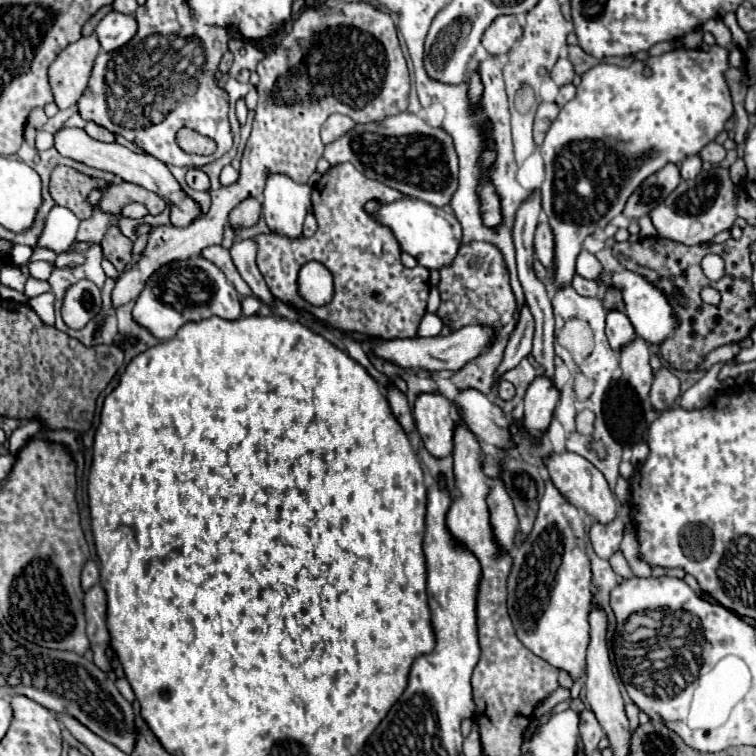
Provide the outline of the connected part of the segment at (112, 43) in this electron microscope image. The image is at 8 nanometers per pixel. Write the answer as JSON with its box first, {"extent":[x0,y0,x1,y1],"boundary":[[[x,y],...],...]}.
{"extent":[95,11,137,51],"boundary":[[[111,11],[99,21],[95,33],[105,51],[115,51],[133,39],[137,33],[137,21],[133,15]]]}

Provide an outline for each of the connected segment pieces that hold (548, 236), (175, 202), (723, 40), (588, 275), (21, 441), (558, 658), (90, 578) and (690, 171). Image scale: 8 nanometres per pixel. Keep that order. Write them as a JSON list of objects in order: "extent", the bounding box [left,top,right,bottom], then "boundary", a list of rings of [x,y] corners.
[{"extent":[535,223,555,273],"boundary":[[[539,223],[535,231],[535,247],[537,247],[537,257],[539,261],[547,267],[549,273],[553,273],[555,265],[555,237],[553,231],[547,223]]]},{"extent":[55,127,199,227],"boundary":[[[61,127],[55,135],[55,149],[59,151],[59,155],[63,157],[69,157],[69,159],[75,159],[75,161],[81,161],[89,167],[95,167],[95,169],[103,169],[103,171],[111,171],[115,175],[119,175],[121,179],[129,181],[129,183],[135,183],[135,185],[141,185],[157,195],[165,195],[165,199],[171,203],[171,223],[175,227],[187,227],[191,221],[195,221],[195,217],[199,215],[199,207],[181,191],[179,183],[175,181],[175,177],[169,173],[169,169],[155,157],[143,153],[143,155],[137,155],[133,151],[129,151],[127,147],[119,145],[119,143],[103,143],[103,141],[97,141],[97,139],[91,139],[83,129],[79,127]]]},{"extent":[703,19,733,47],"boundary":[[[711,19],[703,25],[703,31],[709,31],[713,33],[713,37],[717,39],[717,45],[719,47],[731,47],[733,45],[733,39],[731,39],[731,31],[729,27],[721,21],[721,19]]]},{"extent":[577,251,603,283],"boundary":[[[581,251],[579,257],[577,257],[577,273],[585,279],[591,279],[595,283],[599,283],[599,277],[603,273],[603,267],[601,263],[597,261],[597,257],[593,253],[587,253],[587,251]]]},{"extent":[9,421,41,455],"boundary":[[[25,421],[19,429],[13,431],[11,439],[9,439],[9,453],[11,455],[17,455],[21,451],[21,447],[27,445],[27,441],[37,435],[41,429],[41,423],[39,421]]]},{"extent":[507,483,591,679],"boundary":[[[547,483],[545,495],[539,501],[539,513],[537,513],[537,519],[535,519],[535,525],[533,525],[531,533],[527,535],[527,539],[523,541],[519,551],[513,551],[513,569],[511,569],[511,575],[509,575],[507,589],[509,589],[509,599],[507,599],[509,615],[513,619],[513,627],[517,631],[519,641],[527,649],[531,649],[535,655],[539,655],[541,659],[551,663],[553,667],[559,667],[559,669],[567,671],[573,679],[583,677],[585,675],[585,647],[589,645],[589,621],[587,621],[587,615],[591,611],[591,563],[589,563],[589,557],[585,555],[585,525],[583,525],[583,517],[581,517],[577,507],[573,507],[567,499],[561,499],[561,493],[553,487],[553,483]]]},{"extent":[81,561,99,591],"boundary":[[[87,561],[87,565],[83,567],[83,573],[81,573],[81,587],[83,587],[83,591],[89,591],[97,583],[99,583],[99,569],[97,569],[95,561]]]},{"extent":[679,155,701,179],"boundary":[[[699,155],[687,157],[687,159],[681,163],[679,171],[681,171],[681,179],[695,179],[695,177],[701,173],[701,159],[699,159]]]}]

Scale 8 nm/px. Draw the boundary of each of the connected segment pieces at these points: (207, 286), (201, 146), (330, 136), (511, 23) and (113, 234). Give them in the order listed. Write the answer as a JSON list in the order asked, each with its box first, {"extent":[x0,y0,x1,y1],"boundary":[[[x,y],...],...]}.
[{"extent":[131,255,241,341],"boundary":[[[195,255],[193,259],[169,263],[157,269],[149,277],[141,295],[137,297],[131,315],[153,337],[165,341],[165,339],[173,339],[177,329],[189,321],[201,321],[213,315],[221,319],[229,319],[229,321],[239,319],[241,301],[239,301],[239,293],[227,281],[221,269],[215,263],[203,259],[201,255]]]},{"extent":[176,127,215,155],"boundary":[[[183,127],[176,134],[176,140],[186,153],[206,153],[206,155],[210,155],[215,151],[215,141],[213,139],[209,139],[209,137],[201,137],[199,133],[195,130],[187,129],[187,127]]]},{"extent":[321,115,353,143],"boundary":[[[331,115],[321,127],[323,143],[331,143],[333,139],[341,137],[345,131],[349,131],[349,127],[353,127],[353,121],[347,115]]]},{"extent":[481,15,523,55],"boundary":[[[501,15],[487,27],[481,43],[491,55],[501,55],[507,53],[521,35],[523,35],[523,27],[519,25],[517,17]]]},{"extent":[101,225,133,273],"boundary":[[[109,225],[103,241],[101,241],[101,249],[103,249],[103,257],[109,259],[115,269],[119,273],[125,271],[125,267],[131,263],[131,249],[133,249],[133,241],[127,239],[117,225]]]}]

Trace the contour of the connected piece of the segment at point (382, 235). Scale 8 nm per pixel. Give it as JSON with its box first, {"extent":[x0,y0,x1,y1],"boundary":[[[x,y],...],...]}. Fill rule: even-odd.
{"extent":[253,163,429,339],"boundary":[[[339,163],[329,169],[313,187],[313,215],[319,225],[313,237],[289,239],[275,231],[253,237],[257,243],[257,265],[271,295],[283,303],[289,301],[299,309],[307,309],[317,319],[345,333],[365,333],[379,339],[417,337],[417,327],[427,313],[429,269],[419,265],[407,269],[399,259],[401,247],[395,235],[363,209],[369,199],[393,201],[399,197],[399,191],[371,181],[351,163]],[[305,261],[319,261],[333,273],[335,295],[329,305],[313,307],[297,293],[297,273]]]}

